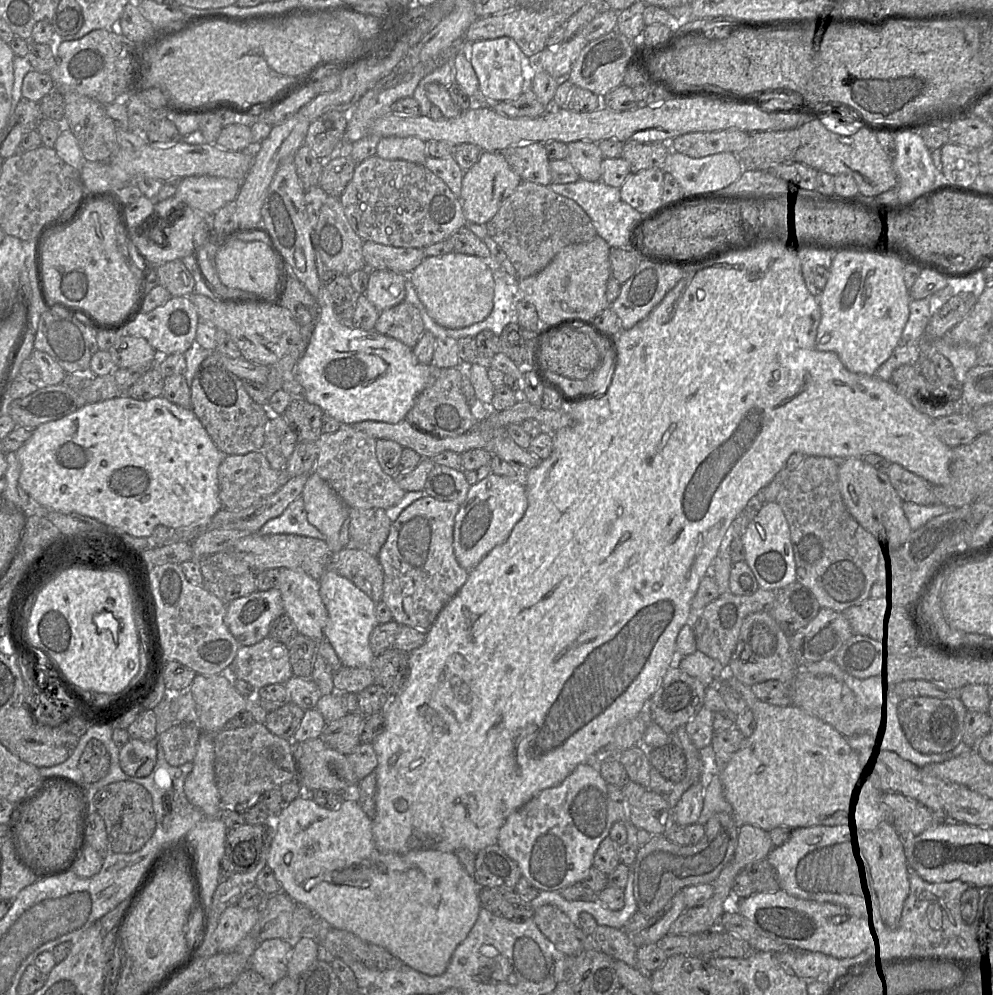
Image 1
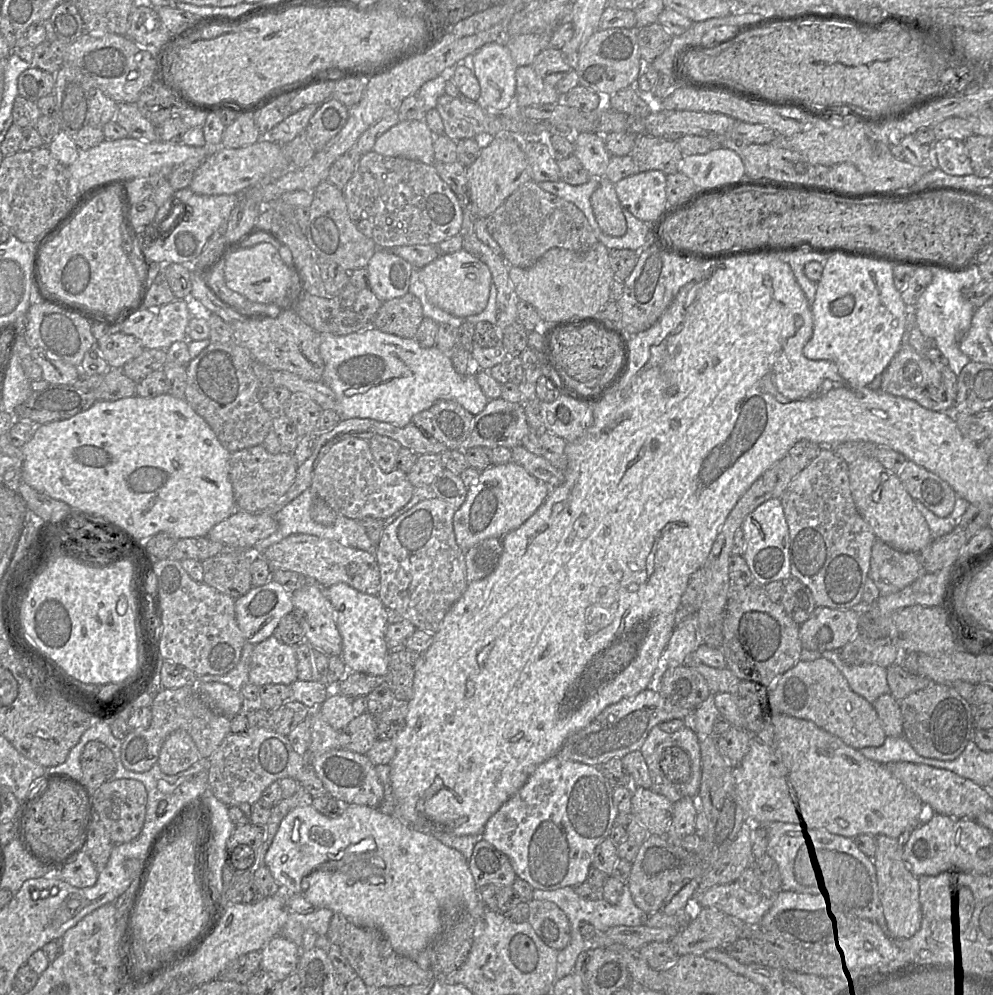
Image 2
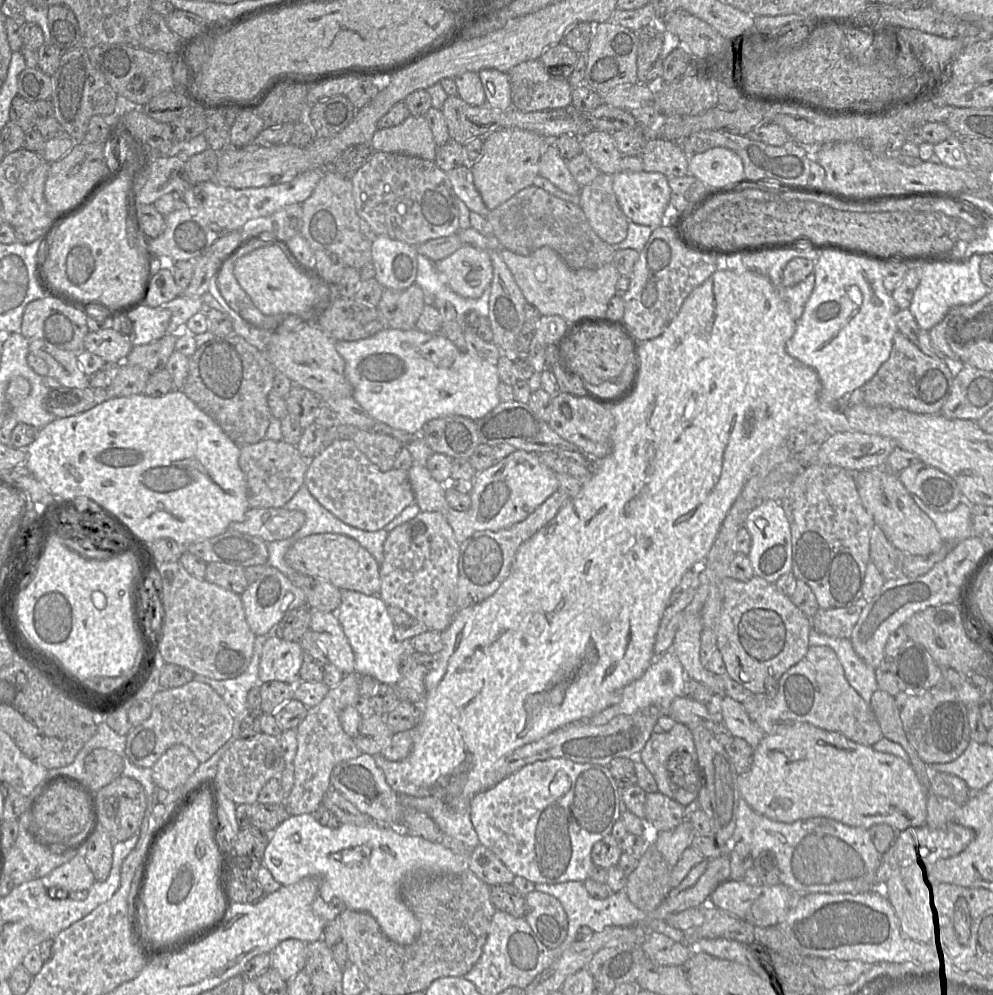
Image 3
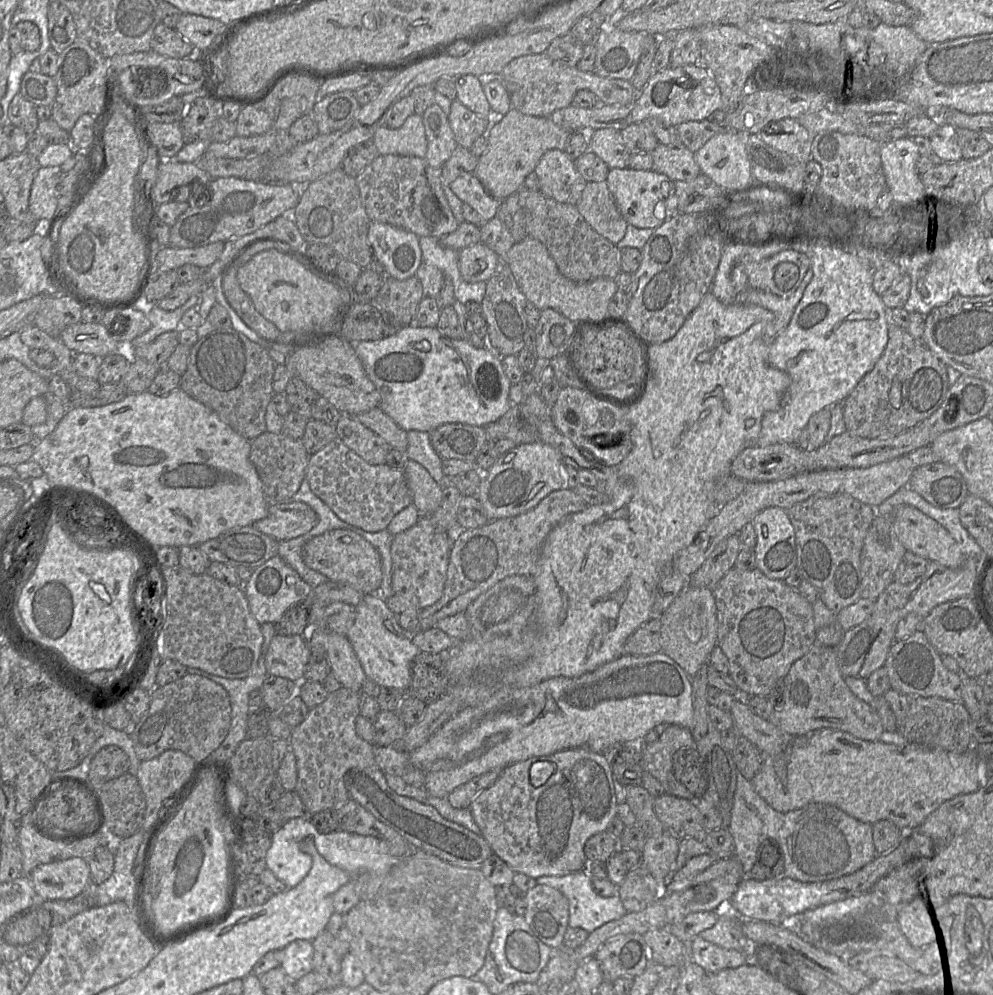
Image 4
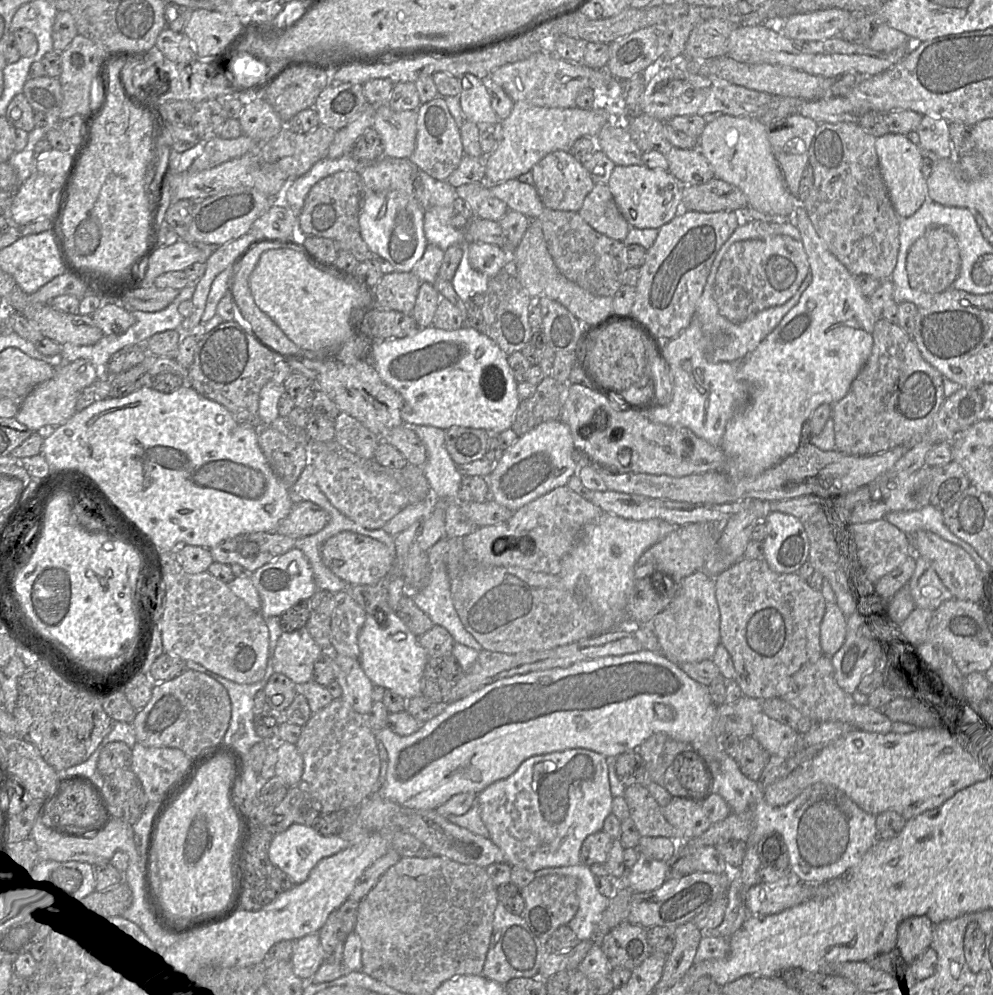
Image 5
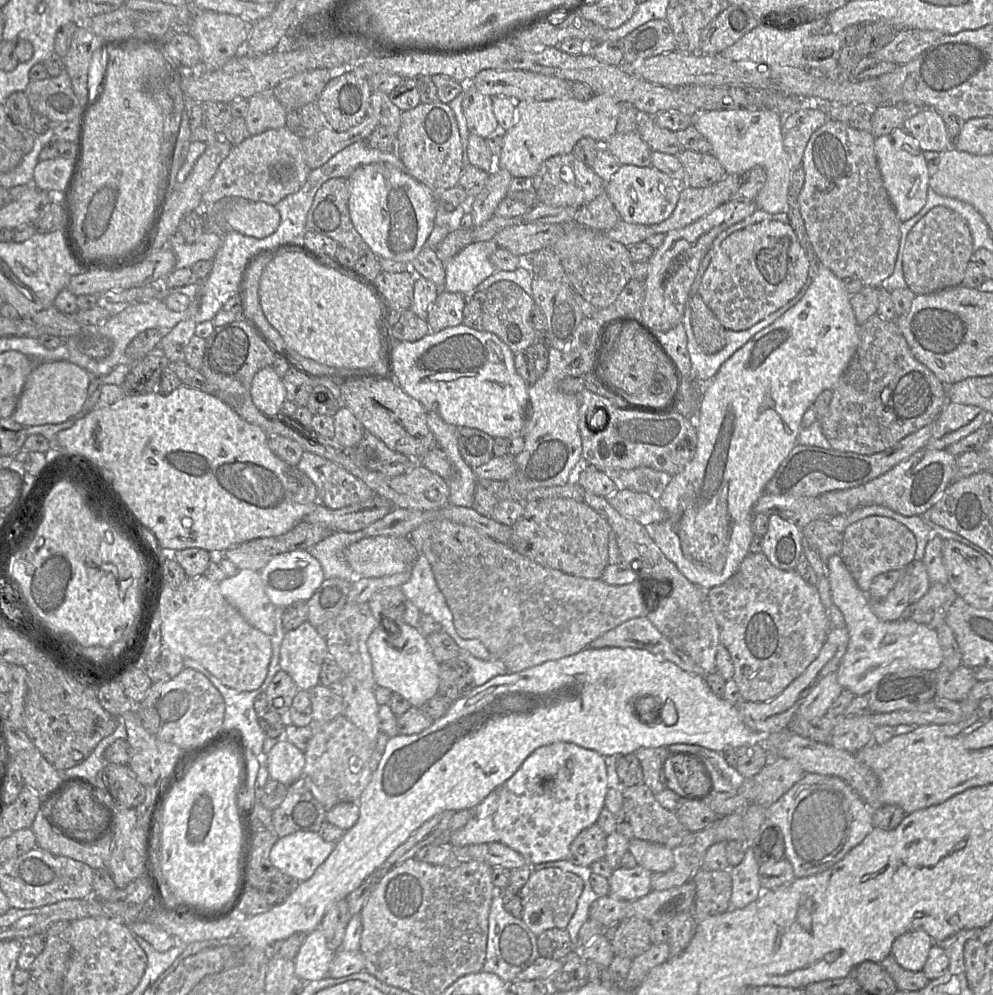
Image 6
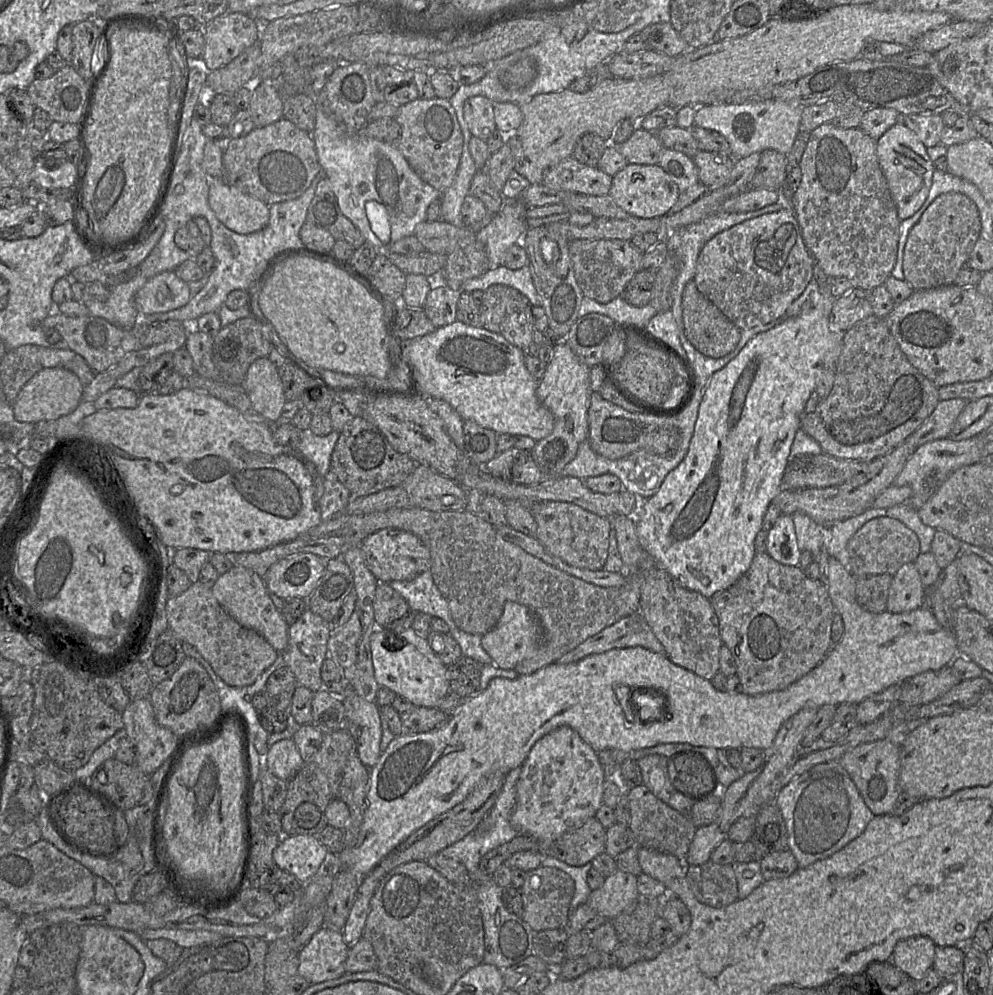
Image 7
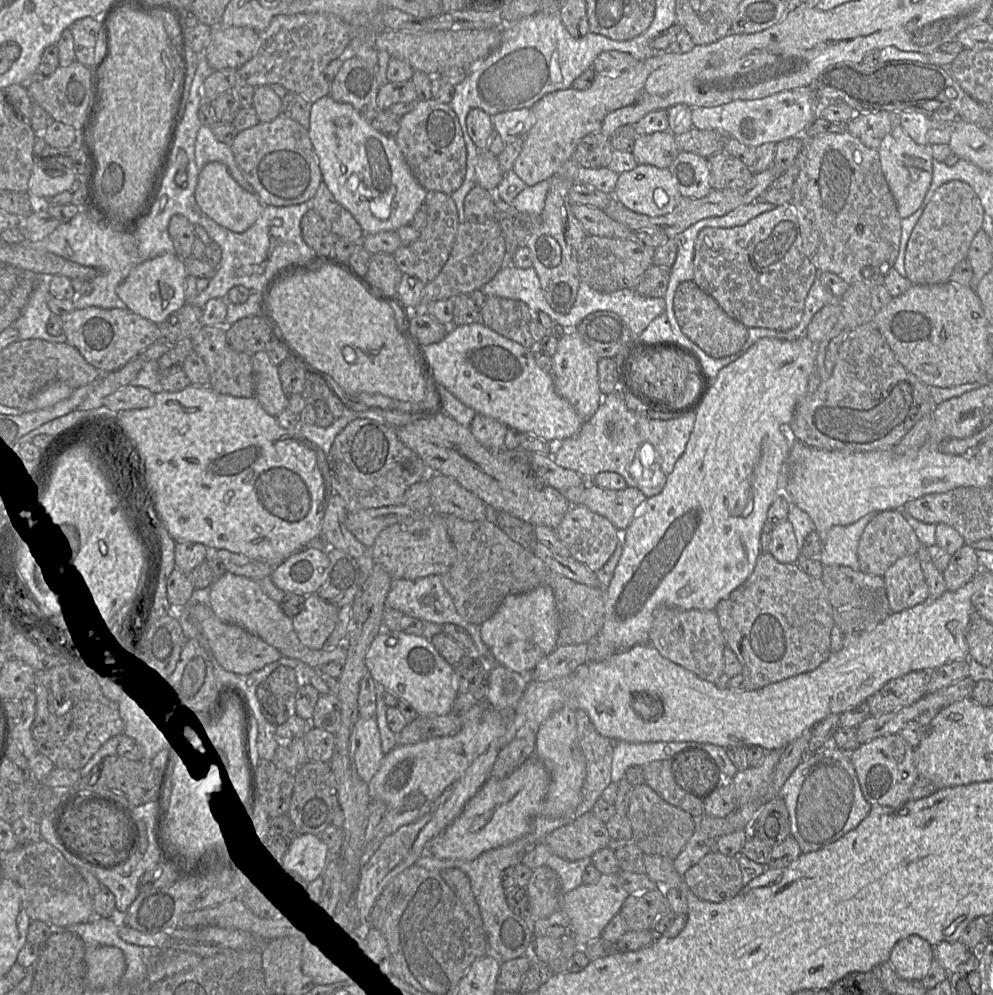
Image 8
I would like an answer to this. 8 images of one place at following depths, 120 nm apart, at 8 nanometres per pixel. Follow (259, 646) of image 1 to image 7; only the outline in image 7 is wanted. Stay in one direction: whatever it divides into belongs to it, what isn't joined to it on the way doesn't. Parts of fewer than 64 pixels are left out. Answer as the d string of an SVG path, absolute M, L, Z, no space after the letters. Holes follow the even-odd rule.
M307 608L297 621L288 627L288 643L283 652L280 652L283 663L293 673L297 684L313 693L323 689L321 667L328 657L327 643L330 634L331 624Z

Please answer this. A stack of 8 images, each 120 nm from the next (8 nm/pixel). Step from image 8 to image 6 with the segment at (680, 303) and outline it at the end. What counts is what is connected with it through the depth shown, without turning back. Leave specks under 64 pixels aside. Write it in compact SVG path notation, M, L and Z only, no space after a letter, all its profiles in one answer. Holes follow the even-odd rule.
M699 293L691 298L691 326L696 342L705 354L715 354L725 346L726 329Z

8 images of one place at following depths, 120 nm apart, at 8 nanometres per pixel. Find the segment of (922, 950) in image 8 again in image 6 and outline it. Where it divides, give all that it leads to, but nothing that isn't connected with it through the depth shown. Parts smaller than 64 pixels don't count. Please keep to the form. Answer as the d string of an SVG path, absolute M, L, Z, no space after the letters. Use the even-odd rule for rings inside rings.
M910 931L894 940L890 955L905 970L918 972L923 970L934 944L935 942L925 931Z

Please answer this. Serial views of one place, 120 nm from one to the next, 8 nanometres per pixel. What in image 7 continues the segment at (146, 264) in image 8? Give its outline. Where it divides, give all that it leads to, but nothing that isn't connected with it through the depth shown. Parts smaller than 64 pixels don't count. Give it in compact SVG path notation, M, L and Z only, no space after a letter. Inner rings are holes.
M175 271L150 278L136 293L135 306L140 316L169 312L186 305L191 299L188 284Z

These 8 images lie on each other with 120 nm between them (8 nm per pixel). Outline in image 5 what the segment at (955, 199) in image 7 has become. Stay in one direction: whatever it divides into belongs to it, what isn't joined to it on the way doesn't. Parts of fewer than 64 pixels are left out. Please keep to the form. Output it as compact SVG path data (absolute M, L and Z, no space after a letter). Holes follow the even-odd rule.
M928 229L911 246L906 261L911 288L926 293L941 293L951 287L960 271L959 248L956 239L942 229Z

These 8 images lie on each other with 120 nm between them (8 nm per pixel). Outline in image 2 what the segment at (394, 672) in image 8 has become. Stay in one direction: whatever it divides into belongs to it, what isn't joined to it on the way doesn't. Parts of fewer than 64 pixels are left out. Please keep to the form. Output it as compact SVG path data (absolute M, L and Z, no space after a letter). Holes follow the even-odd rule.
M345 583L323 589L334 608L337 628L342 637L342 660L347 670L383 678L388 670L391 651L385 639L389 623L383 602L378 595L360 592Z

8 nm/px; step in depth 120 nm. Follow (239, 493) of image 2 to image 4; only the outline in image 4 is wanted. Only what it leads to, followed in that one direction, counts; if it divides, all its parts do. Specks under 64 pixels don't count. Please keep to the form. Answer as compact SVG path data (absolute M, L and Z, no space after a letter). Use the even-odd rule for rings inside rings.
M265 431L251 440L249 458L260 478L268 505L292 501L306 477L309 457L301 439L293 439L284 433Z

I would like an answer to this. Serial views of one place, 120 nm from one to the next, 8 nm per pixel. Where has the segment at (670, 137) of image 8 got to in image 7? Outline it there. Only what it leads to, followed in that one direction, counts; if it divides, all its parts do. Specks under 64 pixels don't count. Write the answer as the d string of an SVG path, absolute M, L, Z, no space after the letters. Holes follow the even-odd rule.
M637 128L632 136L620 145L615 145L629 164L659 164L665 148L657 133Z

